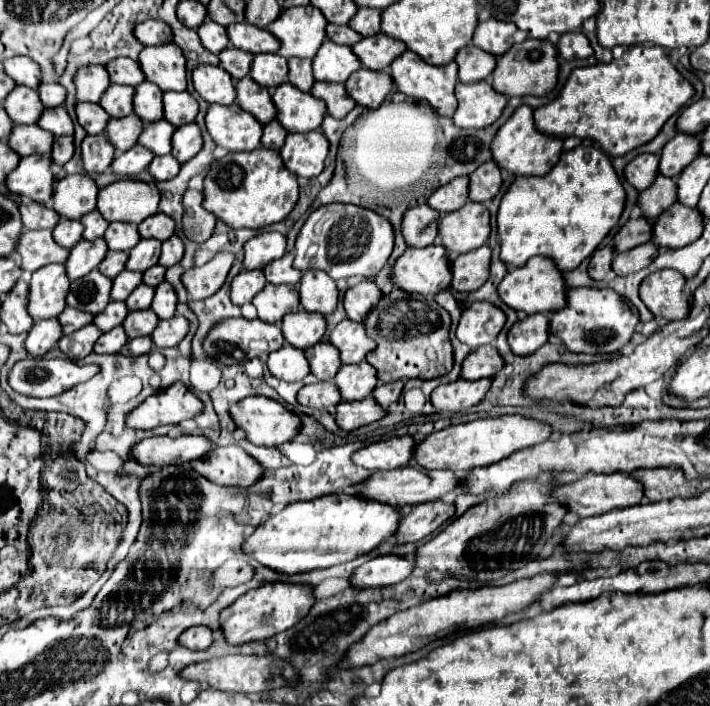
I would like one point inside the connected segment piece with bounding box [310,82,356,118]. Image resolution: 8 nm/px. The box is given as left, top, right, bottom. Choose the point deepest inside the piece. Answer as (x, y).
(339, 103)

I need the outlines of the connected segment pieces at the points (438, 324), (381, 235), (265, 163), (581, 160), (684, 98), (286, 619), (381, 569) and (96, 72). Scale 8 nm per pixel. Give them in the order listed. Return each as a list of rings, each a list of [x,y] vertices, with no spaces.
[[[394,288],[378,302],[378,306],[372,308],[364,322],[368,336],[376,342],[376,348],[368,352],[368,362],[378,370],[380,382],[390,382],[398,378],[438,378],[450,372],[454,364],[454,350],[450,344],[450,314],[436,300],[428,302],[428,298],[422,294],[402,292],[400,288]]]
[[[326,204],[310,214],[296,238],[294,268],[324,270],[334,280],[348,276],[376,278],[394,250],[392,224],[374,210],[356,204]]]
[[[256,148],[252,152],[230,152],[218,162],[214,162],[208,168],[208,174],[204,176],[204,208],[214,212],[216,218],[224,220],[232,228],[264,228],[276,222],[282,222],[296,206],[298,202],[298,176],[294,176],[286,166],[282,164],[280,152],[270,152],[268,148]]]
[[[598,146],[562,152],[560,162],[546,176],[518,176],[504,194],[498,210],[500,256],[506,264],[522,266],[532,256],[542,254],[552,256],[562,272],[574,270],[618,224],[624,206],[624,186]]]
[[[634,46],[626,50],[622,60],[612,60],[610,64],[594,64],[586,68],[576,68],[556,100],[534,110],[536,128],[552,136],[578,136],[582,140],[596,142],[610,156],[624,156],[626,152],[648,144],[664,126],[664,122],[674,116],[690,98],[694,96],[694,86],[676,70],[664,48],[658,46]]]
[[[268,582],[256,590],[240,596],[232,606],[224,608],[220,614],[224,636],[230,644],[244,644],[254,640],[272,638],[284,632],[308,616],[310,608],[316,604],[314,586],[310,584],[290,584],[290,582]]]
[[[414,552],[412,554],[376,554],[350,576],[358,588],[390,586],[406,580],[414,574]]]
[[[82,66],[80,68],[80,82],[78,74],[76,82],[76,98],[80,102],[98,102],[104,90],[110,86],[110,76],[106,76],[106,66]]]

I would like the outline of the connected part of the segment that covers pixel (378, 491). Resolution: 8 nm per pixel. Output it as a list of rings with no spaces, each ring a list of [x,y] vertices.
[[[410,462],[408,466],[402,466],[402,468],[396,468],[390,472],[374,472],[368,480],[364,480],[364,488],[362,488],[360,496],[404,508],[404,506],[430,502],[434,498],[442,498],[456,488],[458,488],[458,476],[452,476],[450,470],[426,470],[426,468],[420,468],[418,464]]]

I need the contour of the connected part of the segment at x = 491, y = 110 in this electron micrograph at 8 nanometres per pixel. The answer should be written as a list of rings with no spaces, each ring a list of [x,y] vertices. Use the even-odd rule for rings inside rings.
[[[490,82],[456,84],[458,110],[454,114],[454,124],[458,128],[486,128],[502,116],[506,106],[506,96],[498,96]]]

